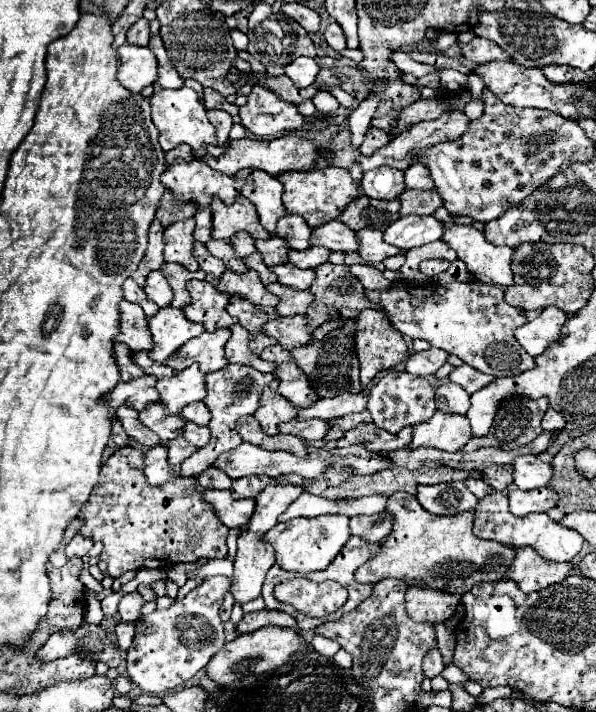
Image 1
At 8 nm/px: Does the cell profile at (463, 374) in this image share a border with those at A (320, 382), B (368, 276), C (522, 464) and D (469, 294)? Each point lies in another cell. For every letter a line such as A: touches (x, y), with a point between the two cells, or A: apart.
A: apart
B: apart
C: apart
D: touches (479, 370)

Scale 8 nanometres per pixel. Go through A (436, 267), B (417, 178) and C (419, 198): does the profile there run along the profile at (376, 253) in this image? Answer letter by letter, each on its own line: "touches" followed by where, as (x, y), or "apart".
A: apart
B: apart
C: apart

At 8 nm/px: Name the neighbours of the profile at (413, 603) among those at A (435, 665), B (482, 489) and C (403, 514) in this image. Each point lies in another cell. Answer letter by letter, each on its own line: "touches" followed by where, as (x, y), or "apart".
A: apart
B: apart
C: touches (436, 588)

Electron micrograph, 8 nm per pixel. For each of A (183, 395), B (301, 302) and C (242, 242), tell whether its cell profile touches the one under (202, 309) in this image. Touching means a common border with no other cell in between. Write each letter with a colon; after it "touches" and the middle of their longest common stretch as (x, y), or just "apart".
A: apart
B: apart
C: apart

